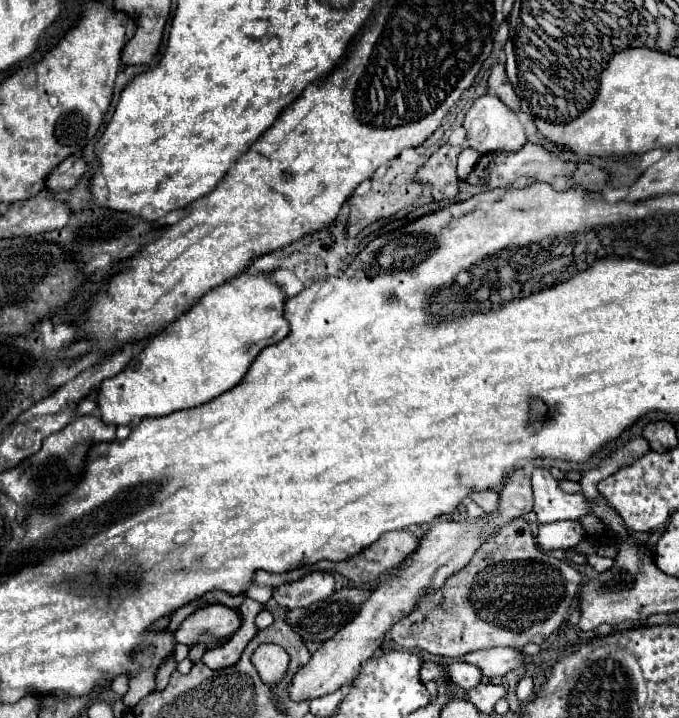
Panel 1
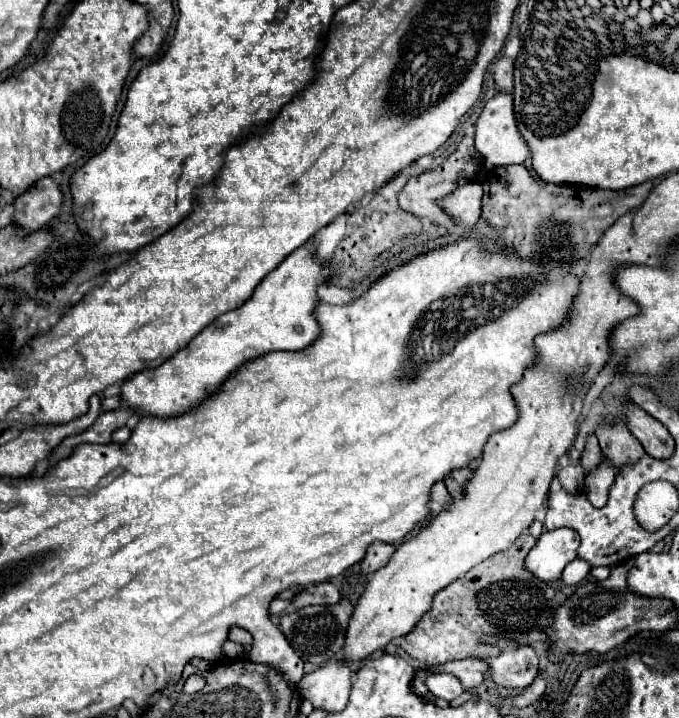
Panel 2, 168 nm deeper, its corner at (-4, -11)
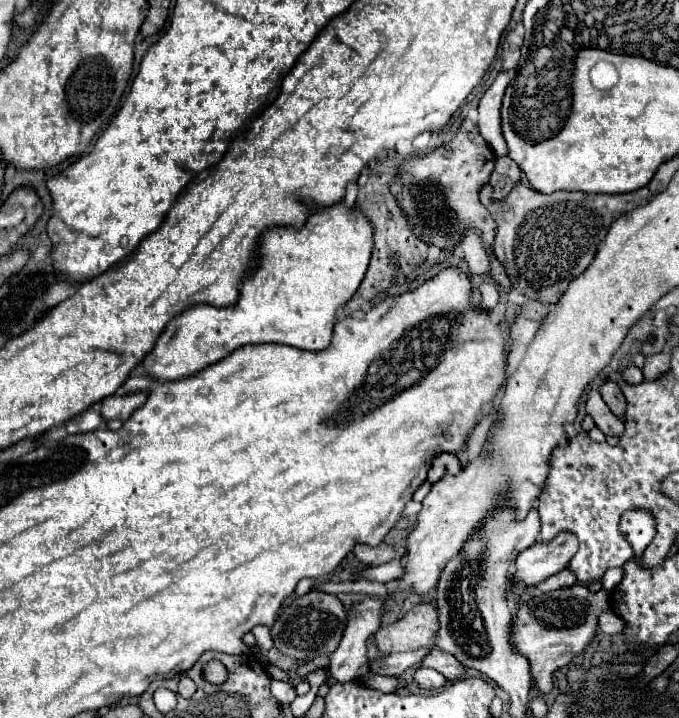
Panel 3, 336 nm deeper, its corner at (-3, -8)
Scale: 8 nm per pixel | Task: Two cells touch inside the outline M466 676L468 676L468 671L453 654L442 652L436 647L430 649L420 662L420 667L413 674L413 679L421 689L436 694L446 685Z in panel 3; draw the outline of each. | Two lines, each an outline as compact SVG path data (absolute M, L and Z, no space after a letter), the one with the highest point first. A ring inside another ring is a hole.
M438 647L428 651L428 654L420 662L420 667L437 670L437 672L445 676L449 684L468 676L466 668L453 654L442 652Z
M418 667L413 674L413 679L421 689L428 690L431 694L442 691L449 684L445 676L432 668Z

